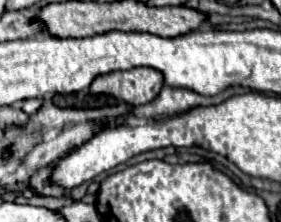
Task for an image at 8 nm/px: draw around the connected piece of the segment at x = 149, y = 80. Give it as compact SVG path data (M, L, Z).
M134 67L130 71L98 75L90 85L90 93L112 95L128 105L144 105L158 95L162 85L164 81L160 71L150 67Z

